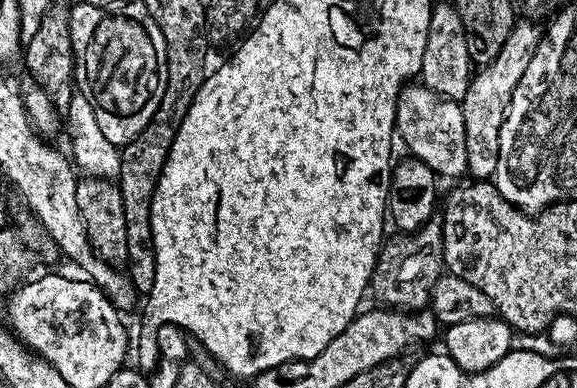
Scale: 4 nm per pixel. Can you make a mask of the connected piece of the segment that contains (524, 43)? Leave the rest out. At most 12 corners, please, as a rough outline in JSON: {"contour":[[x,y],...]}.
{"contour":[[515,21],[460,99],[469,177],[493,179],[500,128],[543,27]]}

